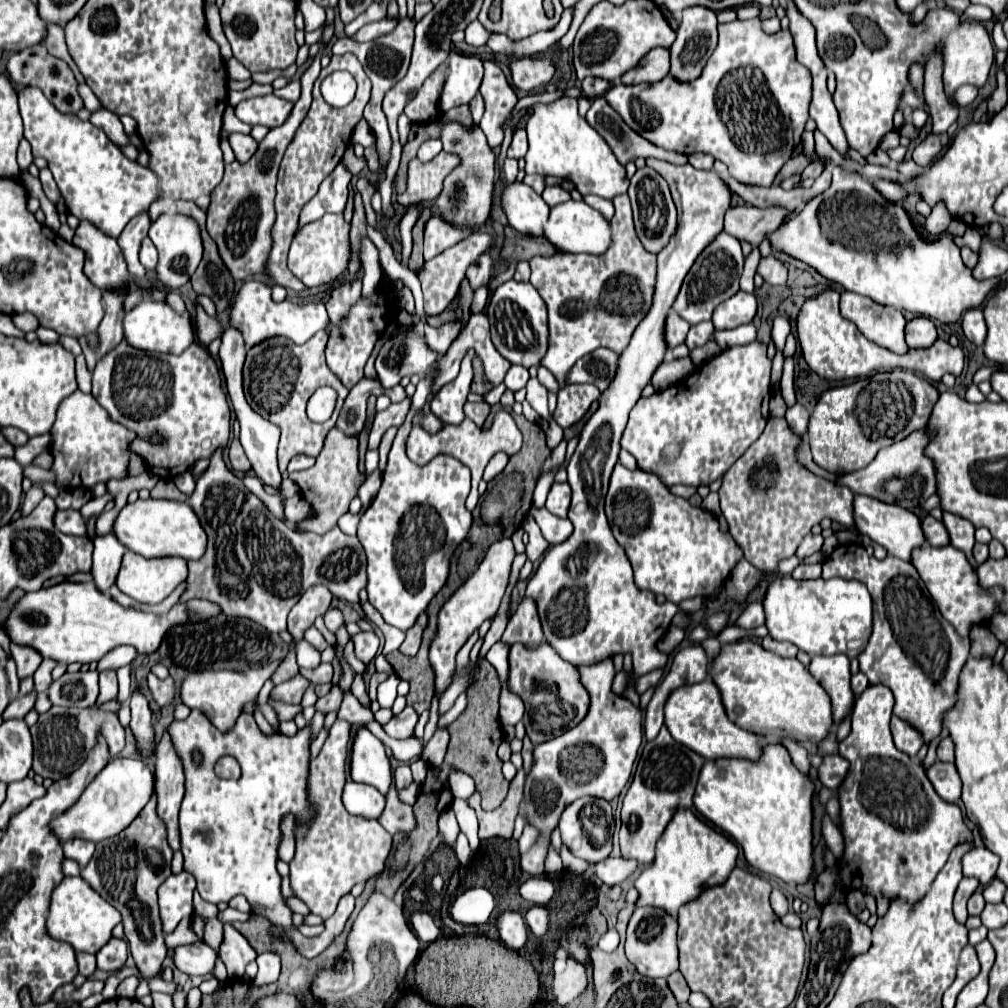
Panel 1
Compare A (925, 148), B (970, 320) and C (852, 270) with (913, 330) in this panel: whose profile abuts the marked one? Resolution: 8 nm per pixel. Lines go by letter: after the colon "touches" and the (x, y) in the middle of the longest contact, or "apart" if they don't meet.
A: apart
B: apart
C: touches (927, 316)

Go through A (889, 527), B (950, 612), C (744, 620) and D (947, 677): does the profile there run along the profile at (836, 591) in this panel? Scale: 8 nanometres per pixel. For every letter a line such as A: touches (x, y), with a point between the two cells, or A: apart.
A: apart
B: apart
C: touches (763, 613)
D: touches (871, 602)

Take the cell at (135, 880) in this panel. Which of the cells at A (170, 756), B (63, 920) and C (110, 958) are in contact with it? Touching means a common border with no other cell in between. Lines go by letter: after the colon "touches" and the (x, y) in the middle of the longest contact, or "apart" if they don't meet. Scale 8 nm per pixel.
A: touches (164, 822)
B: touches (102, 896)
C: touches (127, 943)

